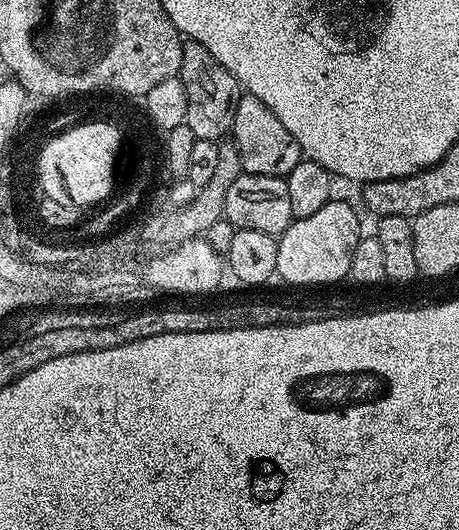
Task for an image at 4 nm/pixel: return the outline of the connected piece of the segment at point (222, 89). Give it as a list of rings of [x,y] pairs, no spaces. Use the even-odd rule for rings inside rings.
[[[185,39],[179,80],[182,86],[186,86],[184,123],[190,126],[190,130],[194,130],[197,140],[223,141],[231,133],[234,110],[242,95],[234,74],[230,74],[230,70],[226,70],[226,66],[222,66],[222,62],[218,62],[218,58],[214,58],[214,54],[202,46],[202,42]]]

